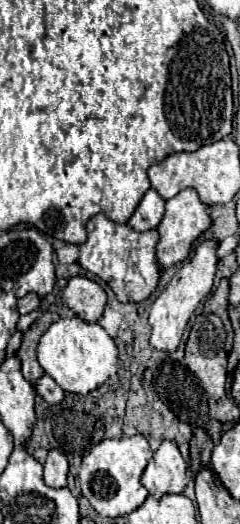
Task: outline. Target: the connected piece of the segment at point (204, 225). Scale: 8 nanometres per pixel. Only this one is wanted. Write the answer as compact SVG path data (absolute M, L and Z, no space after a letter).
M193 188L181 190L177 196L173 196L165 204L163 220L157 226L157 232L159 232L159 242L157 242L157 248L155 248L157 264L161 268L169 268L169 266L181 262L183 258L187 258L193 240L199 238L209 228L209 224L211 224L209 208L205 204L201 204L201 200L199 200L199 196L197 196L197 192Z

